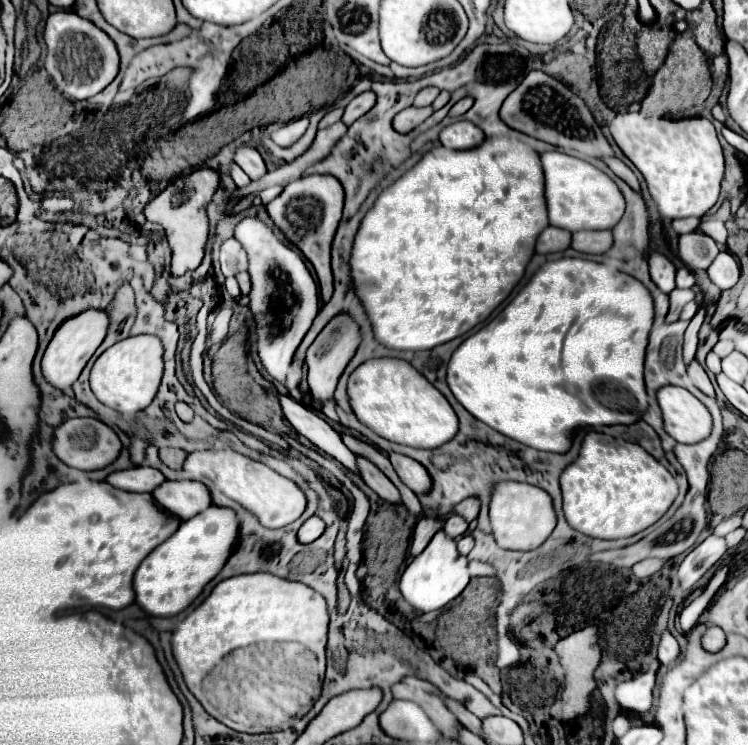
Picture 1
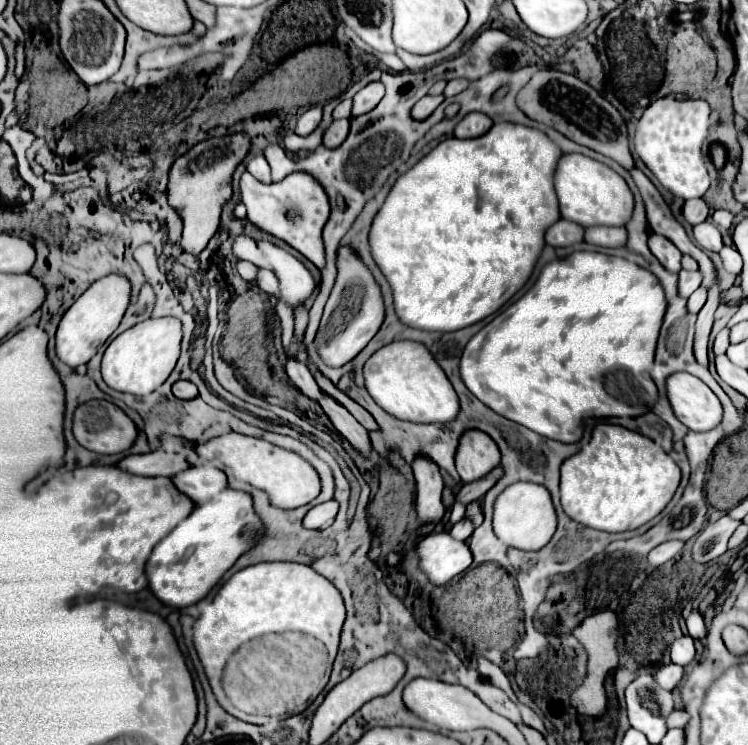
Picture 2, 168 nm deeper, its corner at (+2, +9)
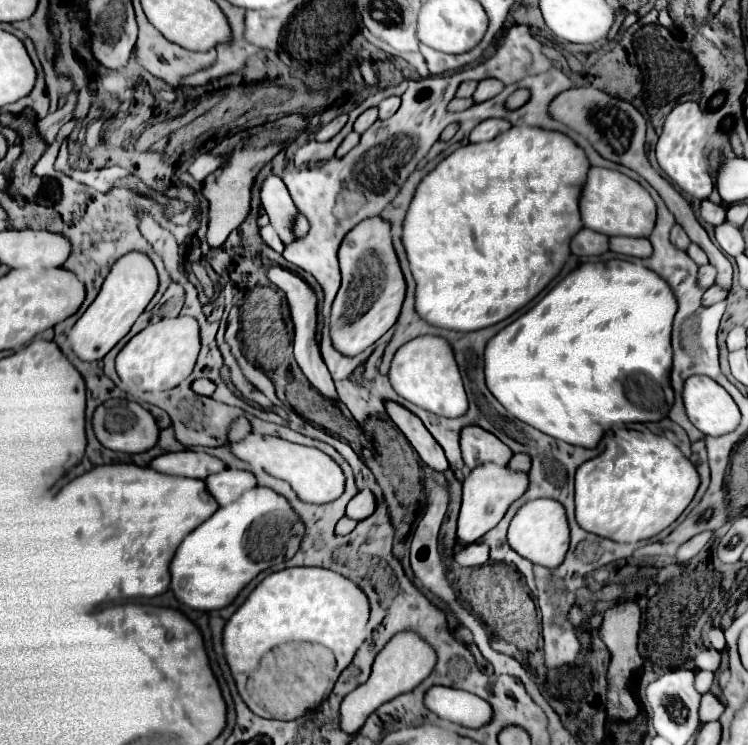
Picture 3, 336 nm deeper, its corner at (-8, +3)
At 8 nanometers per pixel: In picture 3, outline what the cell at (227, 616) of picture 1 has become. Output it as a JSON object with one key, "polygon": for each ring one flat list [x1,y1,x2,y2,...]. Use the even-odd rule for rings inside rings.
{"polygon":[[290,567,290,569,282,569,282,571,276,571,264,577,256,585,256,589,246,597,246,601,236,609,236,613,226,621,224,631,222,631,224,659,232,671,236,689,240,697,244,699,244,703,256,715,280,719,280,721,290,721,316,709,330,695,340,674,350,665,354,653,362,645,366,623,368,623,368,611,370,611,368,599,358,589,358,585,354,585,350,579,340,577,338,573,330,569]]}

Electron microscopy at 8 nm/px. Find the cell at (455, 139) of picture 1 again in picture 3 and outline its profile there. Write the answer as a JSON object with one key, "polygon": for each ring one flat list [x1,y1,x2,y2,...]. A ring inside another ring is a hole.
{"polygon":[[486,119,480,125,474,127,474,131,470,133,470,143,482,143,482,141,490,141,494,137,498,137,500,133,508,131,510,123,504,119]]}

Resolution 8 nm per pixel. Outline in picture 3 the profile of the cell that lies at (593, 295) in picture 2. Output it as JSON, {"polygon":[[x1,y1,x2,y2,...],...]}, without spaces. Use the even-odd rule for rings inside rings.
{"polygon":[[624,259,608,263,584,263,558,283,528,313,494,335,484,351,484,379,502,407,530,427,592,449,592,439,582,441,588,423,648,423,662,421,672,403,670,387,672,347,670,331,676,315,674,293,654,271]]}

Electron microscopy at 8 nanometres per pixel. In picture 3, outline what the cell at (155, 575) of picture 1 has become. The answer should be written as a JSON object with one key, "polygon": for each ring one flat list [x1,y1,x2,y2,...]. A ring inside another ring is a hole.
{"polygon":[[252,487,232,499,230,505,220,507,210,519,198,525,174,553,170,563,170,589,174,591,176,599,192,609,198,611,214,611,230,605,234,597,240,593,244,585,248,585,258,573,274,565,276,561,288,561,296,551,304,535,304,525,298,515,290,509,288,501,266,487]]}

